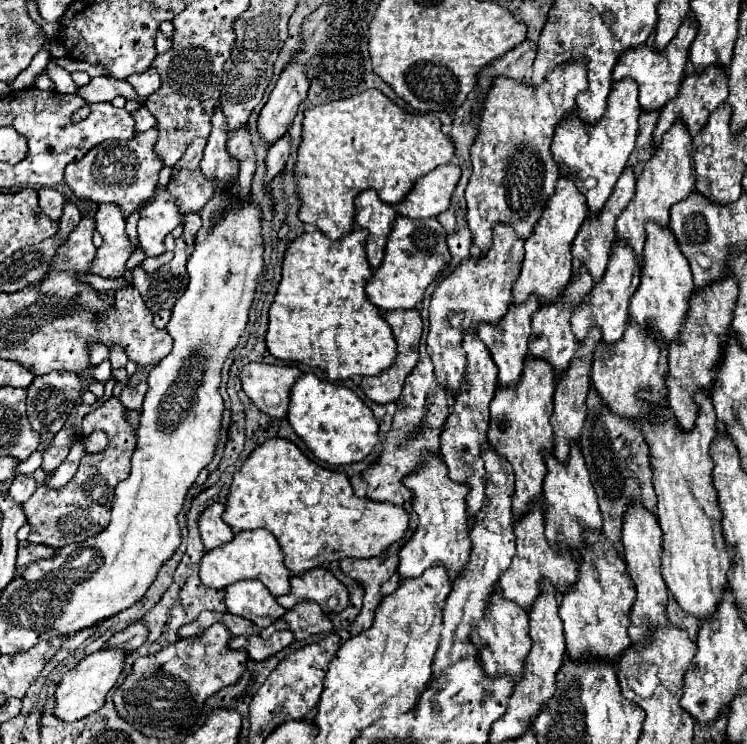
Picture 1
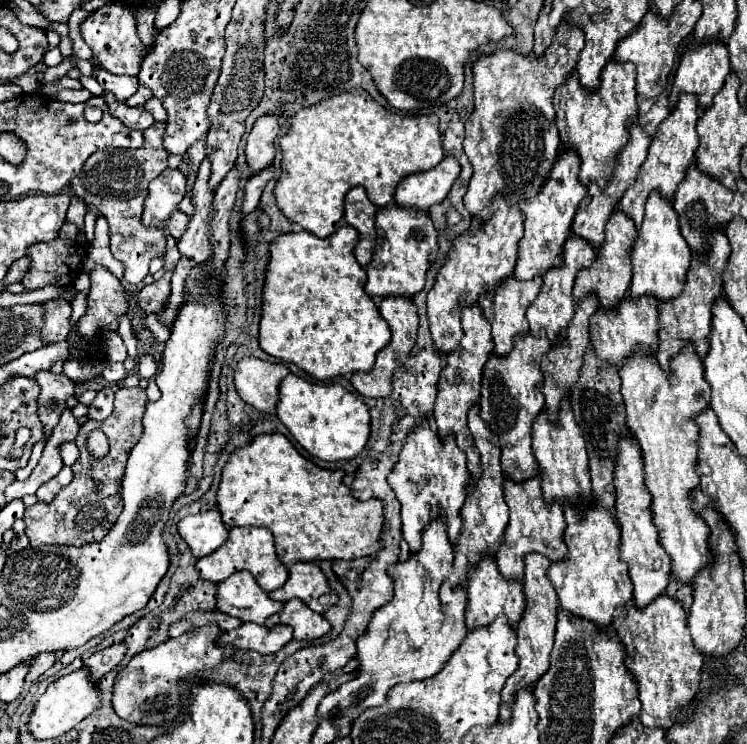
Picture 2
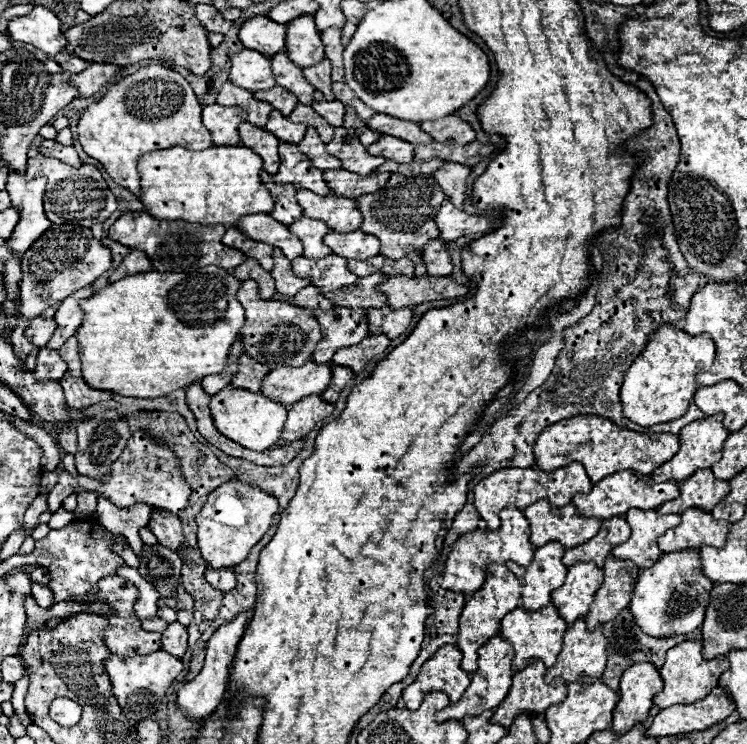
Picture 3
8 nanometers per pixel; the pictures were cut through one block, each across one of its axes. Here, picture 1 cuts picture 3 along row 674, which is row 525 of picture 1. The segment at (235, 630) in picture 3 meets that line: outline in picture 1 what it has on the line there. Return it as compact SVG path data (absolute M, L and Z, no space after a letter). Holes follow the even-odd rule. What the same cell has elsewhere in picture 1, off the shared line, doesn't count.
M216 502L216 504L208 506L198 518L198 530L200 530L200 538L202 538L206 550L222 546L234 538L232 528L228 524L224 524L224 520L222 520L222 512L224 512L224 504Z

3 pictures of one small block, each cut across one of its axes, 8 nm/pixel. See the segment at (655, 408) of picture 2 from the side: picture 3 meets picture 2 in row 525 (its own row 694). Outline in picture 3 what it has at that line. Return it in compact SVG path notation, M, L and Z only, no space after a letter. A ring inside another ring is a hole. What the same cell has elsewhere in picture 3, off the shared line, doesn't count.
M682 642L666 652L666 662L660 668L660 676L664 680L664 688L654 696L654 706L658 708L668 708L674 704L692 704L702 700L704 696L710 694L712 688L716 688L720 674L728 668L728 658L726 656L716 656L712 660L702 658L702 642Z

